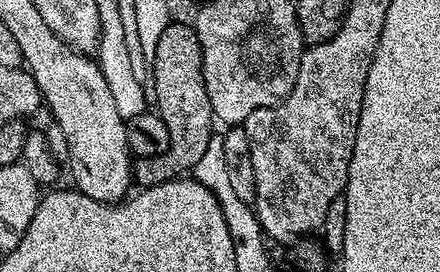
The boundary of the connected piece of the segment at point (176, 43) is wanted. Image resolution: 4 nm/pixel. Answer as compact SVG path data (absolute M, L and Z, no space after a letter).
M173 20L161 32L149 62L149 72L157 93L155 110L158 111L158 119L165 122L169 132L169 149L165 154L149 159L138 157L134 161L132 179L143 188L152 188L163 181L174 180L194 171L197 162L205 154L209 138L215 134L215 119L205 87L200 39L190 23L183 24L179 20Z

